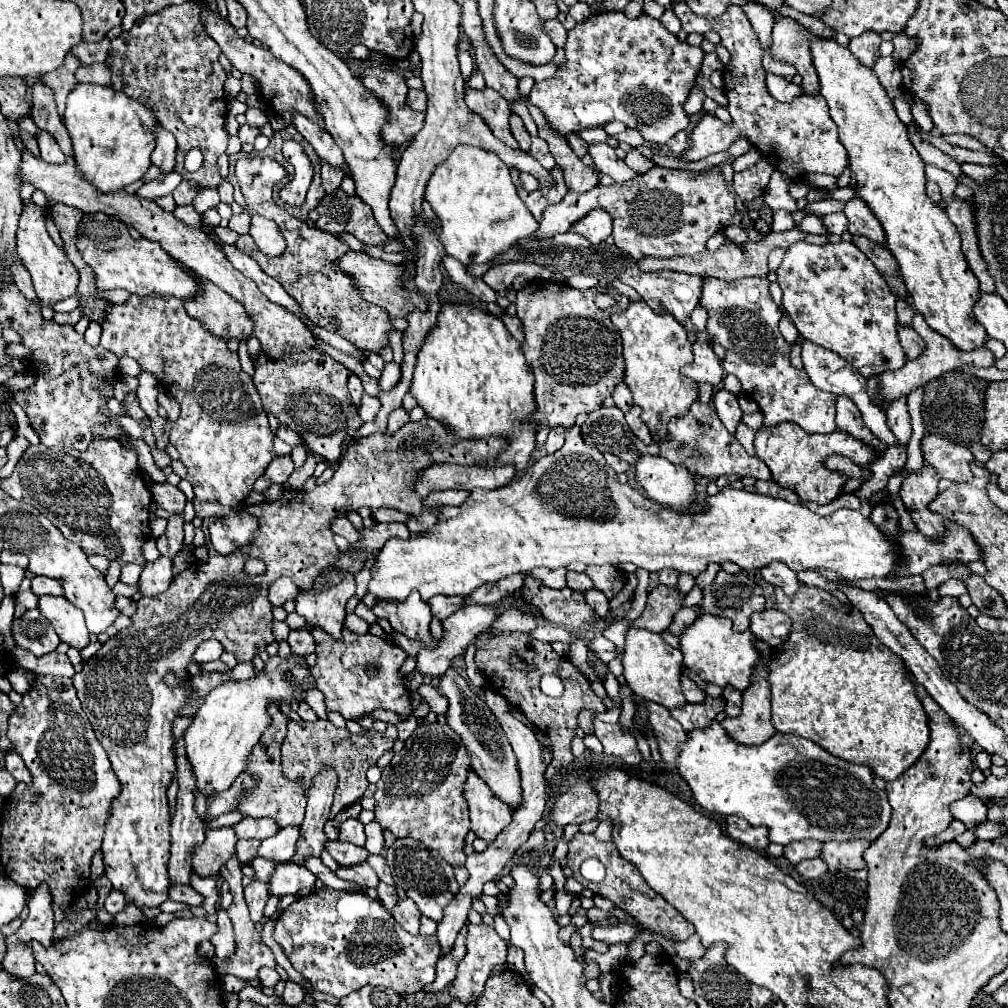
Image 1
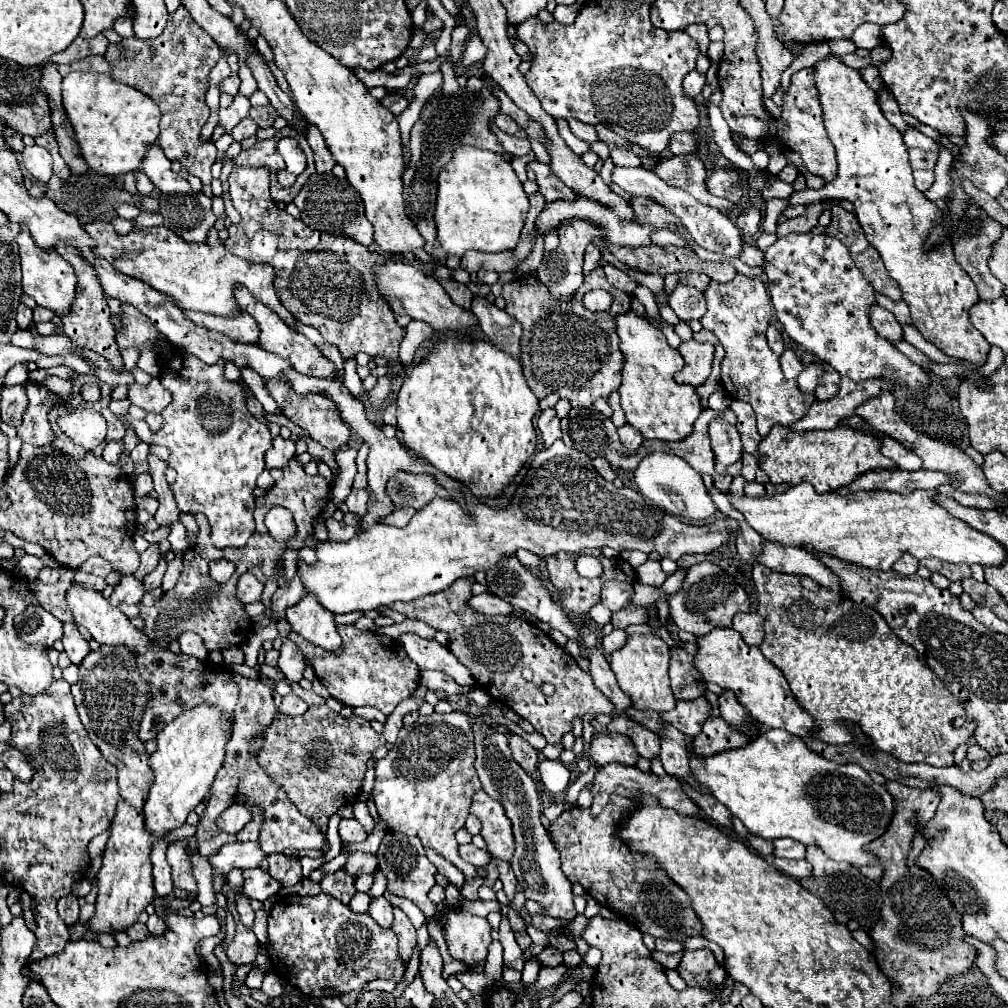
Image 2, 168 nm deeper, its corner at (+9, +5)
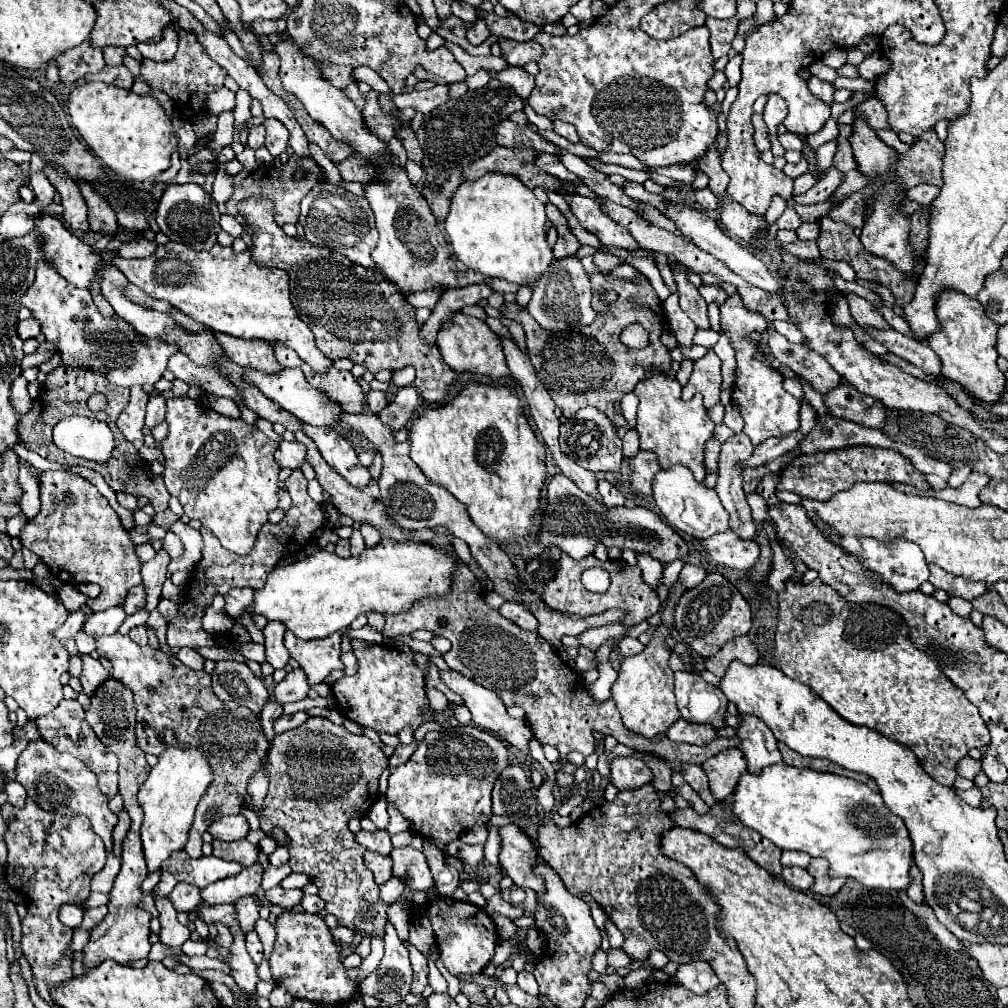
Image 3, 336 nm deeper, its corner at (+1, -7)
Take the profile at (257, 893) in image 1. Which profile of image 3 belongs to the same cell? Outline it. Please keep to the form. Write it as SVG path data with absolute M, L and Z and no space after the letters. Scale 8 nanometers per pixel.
M250 931L250 933L246 935L246 949L248 949L252 961L254 961L256 965L260 965L262 959L264 959L264 953L262 953L262 943L260 943L256 931Z

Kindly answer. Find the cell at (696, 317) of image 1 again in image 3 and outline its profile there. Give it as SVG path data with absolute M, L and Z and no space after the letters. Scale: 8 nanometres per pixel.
M674 273L676 279L676 287L678 287L678 297L680 297L680 307L684 309L684 313L694 321L696 327L700 329L710 329L710 321L708 321L708 311L706 311L706 301L700 297L698 287L694 287L688 281L688 275L682 273Z

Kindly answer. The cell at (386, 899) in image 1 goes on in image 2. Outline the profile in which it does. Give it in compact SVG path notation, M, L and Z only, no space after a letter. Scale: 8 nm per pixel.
M384 897L372 899L368 913L374 917L376 923L380 923L384 927L390 927L390 923L392 923L392 905Z

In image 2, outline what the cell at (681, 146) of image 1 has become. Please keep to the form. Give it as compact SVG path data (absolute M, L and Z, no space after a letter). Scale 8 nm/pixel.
M674 133L670 137L670 147L668 151L672 155L680 155L680 153L692 153L696 149L696 139L692 137L692 133Z

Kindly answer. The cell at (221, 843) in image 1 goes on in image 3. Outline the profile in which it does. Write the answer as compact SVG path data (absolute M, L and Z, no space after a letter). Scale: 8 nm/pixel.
M178 885L170 897L168 897L174 905L176 911L184 911L184 913L190 913L198 903L200 903L200 889L196 889L196 885Z

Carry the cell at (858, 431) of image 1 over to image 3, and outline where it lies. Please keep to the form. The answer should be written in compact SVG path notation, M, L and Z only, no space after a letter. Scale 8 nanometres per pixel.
M768 331L768 347L784 367L792 369L798 377L812 381L812 387L822 395L828 393L828 389L840 385L842 381L842 377L832 369L832 365L808 345L794 345L784 335Z

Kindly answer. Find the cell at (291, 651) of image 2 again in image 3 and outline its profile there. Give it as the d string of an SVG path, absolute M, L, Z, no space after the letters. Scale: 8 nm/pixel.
M294 669L280 683L276 683L272 695L278 703L292 703L292 701L306 699L308 689L310 687L304 681L304 673L300 673L300 669Z

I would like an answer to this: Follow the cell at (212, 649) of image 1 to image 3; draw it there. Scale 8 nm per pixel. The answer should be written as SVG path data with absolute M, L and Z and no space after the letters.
M182 647L178 653L176 653L176 657L178 657L178 661L180 663L184 663L186 667L190 667L190 669L202 669L204 667L204 659L194 651L194 649L190 649L190 647Z

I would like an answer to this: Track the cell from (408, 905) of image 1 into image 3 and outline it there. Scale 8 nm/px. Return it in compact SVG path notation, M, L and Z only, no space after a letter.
M408 945L408 951L410 951L410 963L412 963L412 969L414 969L414 981L412 981L412 989L410 993L420 997L424 987L428 985L428 961L426 957L414 947L414 945Z

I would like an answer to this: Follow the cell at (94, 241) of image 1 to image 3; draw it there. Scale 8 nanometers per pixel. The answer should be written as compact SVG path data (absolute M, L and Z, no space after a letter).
M166 243L144 259L114 257L114 265L128 277L130 283L152 293L156 299L164 299L184 315L240 339L262 339L270 345L282 343L298 353L314 371L326 373L332 367L314 341L310 327L298 317L290 303L288 273L282 269L260 267L252 261L250 251L234 253L232 247L214 245L210 251L194 251L186 245Z

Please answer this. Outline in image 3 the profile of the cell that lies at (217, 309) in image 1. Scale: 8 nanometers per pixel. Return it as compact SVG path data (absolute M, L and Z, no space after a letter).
M216 333L216 341L222 347L224 355L238 363L240 367L258 369L262 373L274 375L280 373L284 367L276 361L272 345L264 341L244 341L236 337L228 337L224 333Z

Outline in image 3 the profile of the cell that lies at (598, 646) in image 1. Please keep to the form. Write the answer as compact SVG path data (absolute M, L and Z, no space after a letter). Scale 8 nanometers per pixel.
M624 637L624 639L618 641L618 649L620 649L620 653L622 653L624 657L632 657L632 655L638 655L638 653L644 649L644 645L642 645L638 639Z

